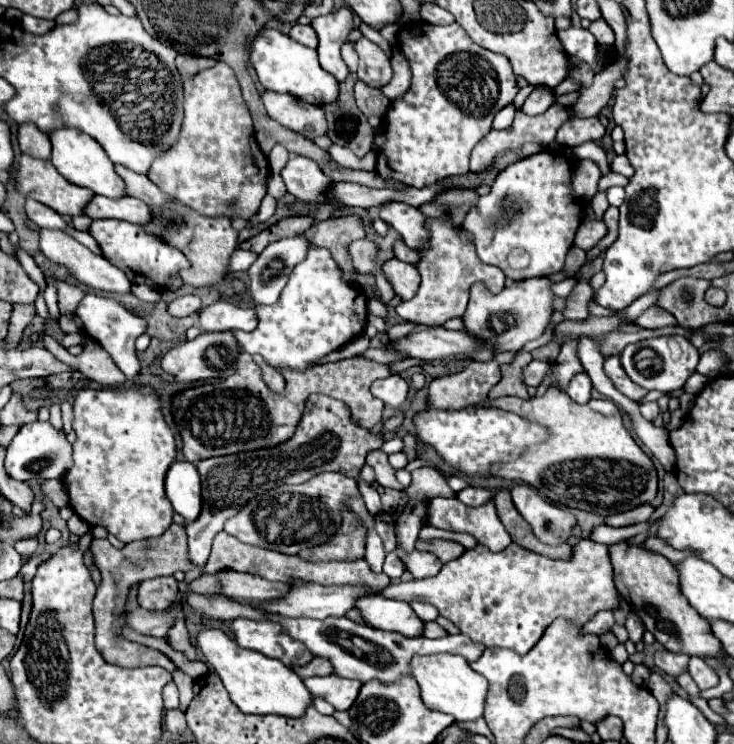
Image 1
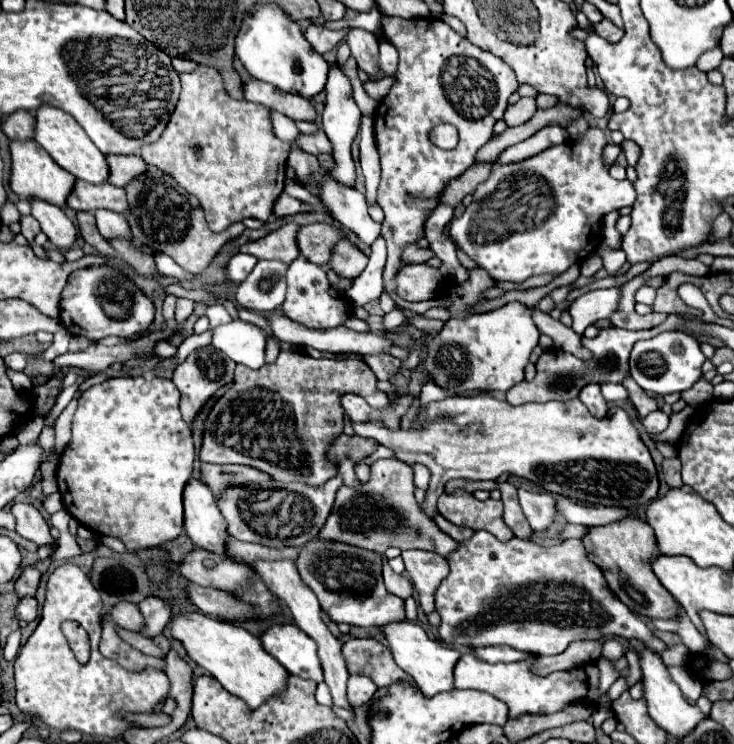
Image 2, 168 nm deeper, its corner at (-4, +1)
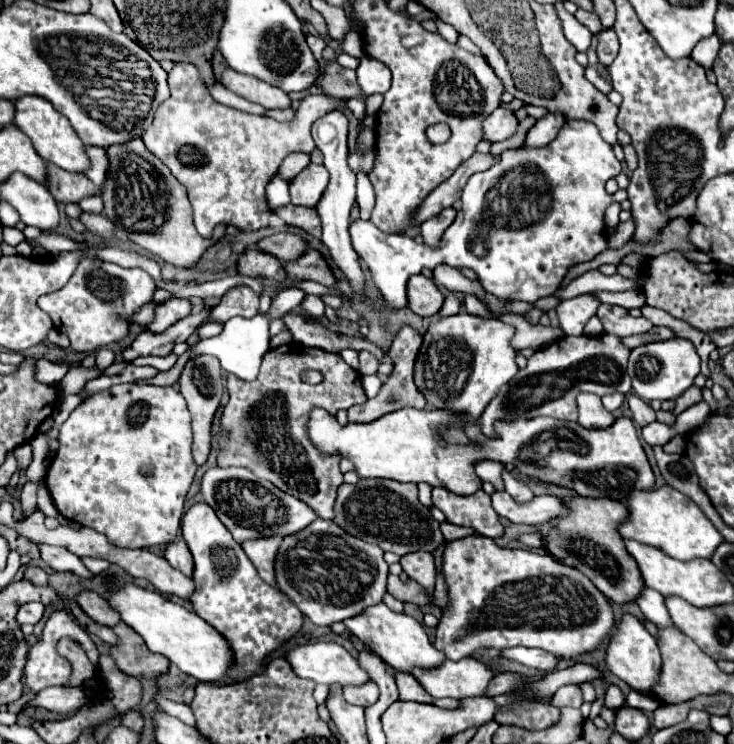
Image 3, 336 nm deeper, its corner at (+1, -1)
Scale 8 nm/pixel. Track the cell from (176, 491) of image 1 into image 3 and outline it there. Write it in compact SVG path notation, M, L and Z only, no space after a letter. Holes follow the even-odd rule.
M198 502L184 514L182 534L194 556L194 592L188 602L200 618L230 642L234 656L224 682L236 684L262 674L266 670L266 658L300 632L304 622L302 612L282 592L258 578L242 546L234 542L208 504Z

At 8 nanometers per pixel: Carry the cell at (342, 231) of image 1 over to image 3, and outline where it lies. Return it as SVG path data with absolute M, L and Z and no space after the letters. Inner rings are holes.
M282 232L282 234L262 238L256 246L258 246L258 250L276 256L282 262L290 262L306 252L306 244L302 242L302 238L298 238L292 232Z

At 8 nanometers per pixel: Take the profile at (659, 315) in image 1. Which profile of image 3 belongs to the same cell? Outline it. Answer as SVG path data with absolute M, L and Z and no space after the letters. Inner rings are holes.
M600 304L598 308L598 318L604 326L604 332L610 332L618 338L632 336L632 334L644 334L646 330L652 328L652 322L646 318L632 318L628 316L626 308L622 306L610 306L610 304Z

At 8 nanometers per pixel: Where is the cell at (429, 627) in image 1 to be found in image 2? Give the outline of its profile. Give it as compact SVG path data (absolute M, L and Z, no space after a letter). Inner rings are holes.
M403 550L401 558L405 560L405 570L415 584L419 606L428 615L435 610L435 590L447 577L449 564L443 556L423 550Z

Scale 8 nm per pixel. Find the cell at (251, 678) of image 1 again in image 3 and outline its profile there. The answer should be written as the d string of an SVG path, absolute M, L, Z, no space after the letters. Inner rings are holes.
M128 582L126 586L122 586L122 590L114 590L110 600L106 602L120 614L122 622L126 622L144 638L150 652L166 656L184 674L194 676L202 682L216 682L222 680L232 666L232 652L228 642L218 632L214 632L208 622L204 622L184 606L164 598L156 590L146 590Z

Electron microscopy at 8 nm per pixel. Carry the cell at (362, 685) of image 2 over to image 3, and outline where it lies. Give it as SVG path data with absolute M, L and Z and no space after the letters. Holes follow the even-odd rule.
M368 682L360 688L354 688L354 686L346 686L342 688L342 696L348 704L356 704L356 706L372 706L376 700L378 700L378 686L374 682Z

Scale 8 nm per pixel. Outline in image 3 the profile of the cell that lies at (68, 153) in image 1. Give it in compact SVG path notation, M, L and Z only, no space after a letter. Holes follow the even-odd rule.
M18 98L18 102L14 102L14 108L16 108L14 124L32 140L36 154L70 172L86 172L86 168L90 168L82 140L70 126L68 118L56 112L50 102L46 102L44 98Z

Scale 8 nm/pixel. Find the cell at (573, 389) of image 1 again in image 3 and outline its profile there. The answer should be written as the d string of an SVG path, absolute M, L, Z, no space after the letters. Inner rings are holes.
M582 392L576 404L578 404L578 424L584 428L606 428L606 426L612 426L616 420L616 416L608 412L602 406L600 398L594 394Z

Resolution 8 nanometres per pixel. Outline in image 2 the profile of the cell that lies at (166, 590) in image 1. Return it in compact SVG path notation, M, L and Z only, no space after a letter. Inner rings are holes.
M153 594L147 596L139 604L139 610L143 612L145 618L145 630L141 632L143 636L151 636L151 638L157 636L171 620L171 602L161 596L153 596Z

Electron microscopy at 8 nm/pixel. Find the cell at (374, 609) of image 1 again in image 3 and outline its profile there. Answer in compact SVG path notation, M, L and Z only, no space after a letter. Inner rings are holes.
M316 518L306 530L282 540L274 560L274 572L278 590L284 592L304 616L318 626L330 626L360 614L366 606L382 602L388 564L380 546L346 534L346 530L334 526L332 520Z

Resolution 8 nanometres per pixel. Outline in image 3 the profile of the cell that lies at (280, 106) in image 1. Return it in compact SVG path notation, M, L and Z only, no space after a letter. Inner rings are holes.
M226 68L222 72L222 80L220 80L228 90L236 92L238 96L256 102L264 108L288 108L290 106L290 98L284 90L270 86L268 82L262 82L254 76L246 76L240 74L232 68Z

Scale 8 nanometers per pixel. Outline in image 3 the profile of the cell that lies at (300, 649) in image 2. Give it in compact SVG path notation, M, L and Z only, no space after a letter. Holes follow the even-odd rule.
M308 642L308 644L302 644L302 646L294 646L288 652L288 662L292 664L296 676L314 680L316 684L326 684L326 686L338 684L338 686L344 688L344 686L362 686L362 684L370 682L370 676L360 666L358 658L354 658L340 644L334 644L334 642L314 642L314 644Z

